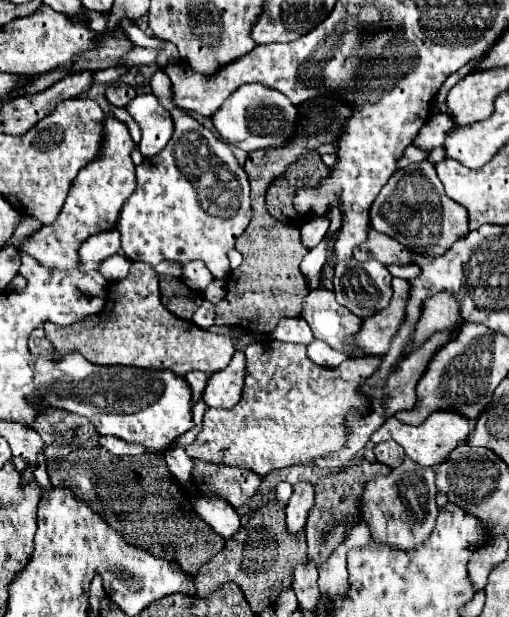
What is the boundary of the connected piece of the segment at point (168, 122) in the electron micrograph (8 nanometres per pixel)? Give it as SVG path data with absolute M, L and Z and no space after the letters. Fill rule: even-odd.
M148 93L148 97L136 97L126 105L130 117L140 125L142 141L138 149L144 157L154 157L166 147L172 137L174 125L170 113L158 103L158 99Z

